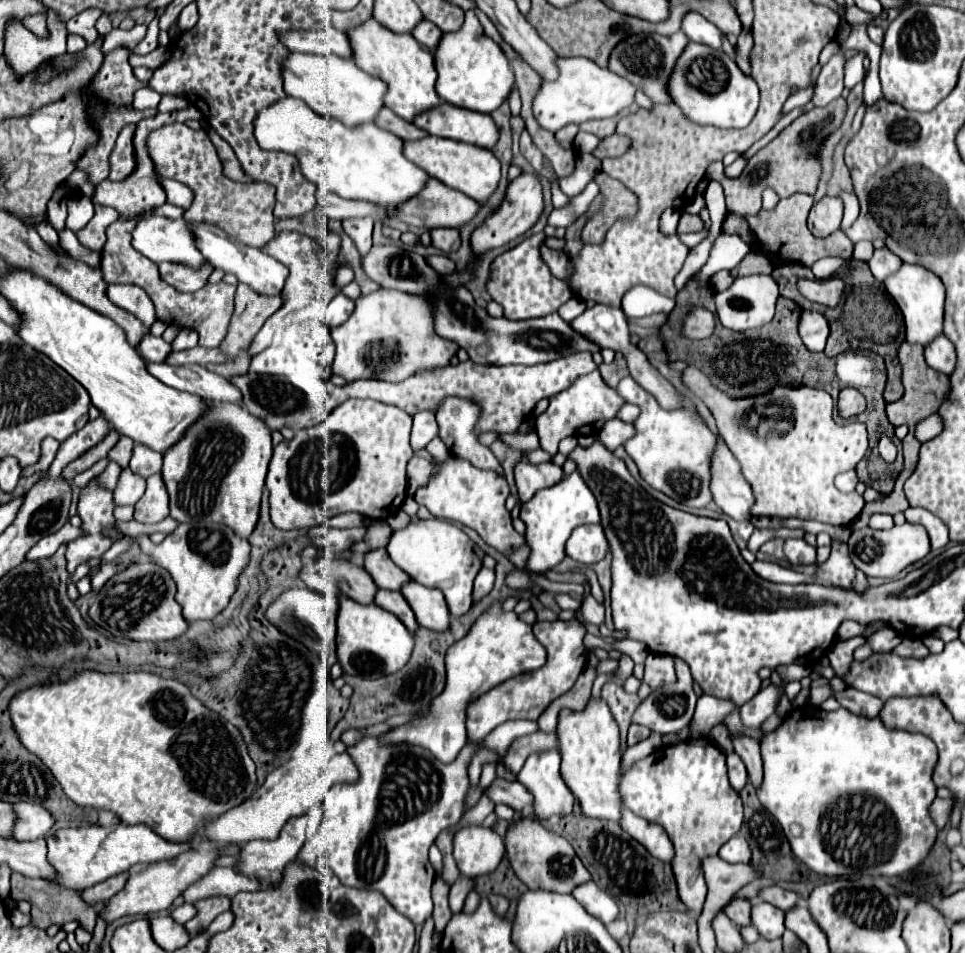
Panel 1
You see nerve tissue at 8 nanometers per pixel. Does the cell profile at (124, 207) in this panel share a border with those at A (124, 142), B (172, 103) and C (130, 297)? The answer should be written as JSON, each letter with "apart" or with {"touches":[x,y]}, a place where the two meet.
{"A":{"touches":[135,157]},"B":{"touches":[174,110]},"C":"apart"}

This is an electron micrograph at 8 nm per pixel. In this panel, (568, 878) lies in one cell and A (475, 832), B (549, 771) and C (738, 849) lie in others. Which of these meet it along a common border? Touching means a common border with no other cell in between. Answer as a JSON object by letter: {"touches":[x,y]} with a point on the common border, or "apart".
{"A":{"touches":[505,845]},"B":{"touches":[537,818]},"C":"apart"}

